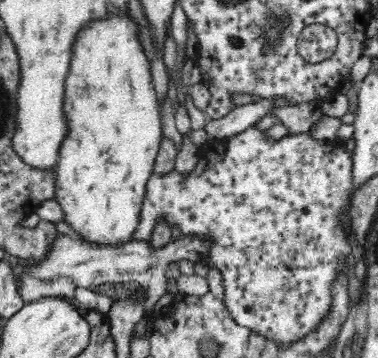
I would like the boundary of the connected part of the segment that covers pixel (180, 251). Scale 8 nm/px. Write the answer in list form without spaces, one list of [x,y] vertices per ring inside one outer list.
[[[59,234],[52,246],[51,253],[41,263],[30,264],[24,267],[24,273],[37,277],[37,279],[53,280],[58,277],[71,277],[79,288],[89,286],[103,286],[113,283],[136,283],[146,293],[144,312],[149,315],[155,311],[157,301],[165,295],[167,290],[168,265],[173,261],[186,260],[199,262],[205,257],[207,242],[201,242],[197,238],[180,237],[163,250],[151,250],[147,242],[128,241],[120,244],[97,244],[85,240],[73,240]]]

